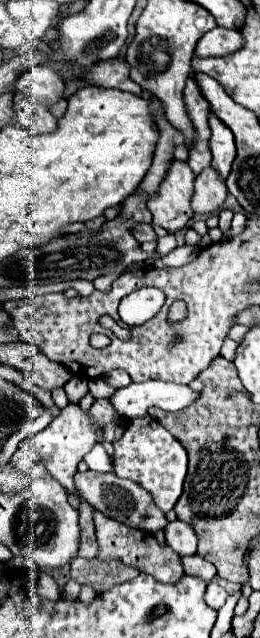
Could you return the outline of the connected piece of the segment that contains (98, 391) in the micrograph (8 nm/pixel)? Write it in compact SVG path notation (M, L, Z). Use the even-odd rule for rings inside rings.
M103 378L89 379L88 387L94 399L108 399L116 391L115 388L106 384Z

